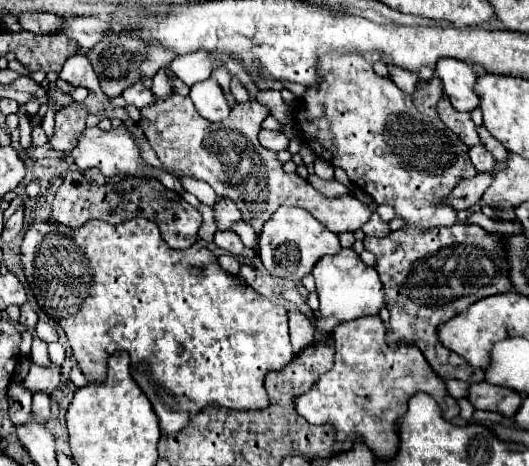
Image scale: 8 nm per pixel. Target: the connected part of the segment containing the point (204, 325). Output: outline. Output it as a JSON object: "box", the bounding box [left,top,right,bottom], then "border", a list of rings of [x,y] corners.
{"box":[22,219,294,433],"border":[[[52,219],[48,221],[34,221],[30,225],[30,229],[26,231],[26,237],[22,241],[22,255],[24,257],[40,257],[40,263],[46,263],[52,271],[50,273],[24,273],[26,281],[32,289],[32,295],[36,297],[40,309],[54,319],[54,323],[58,323],[66,337],[68,343],[72,347],[72,353],[78,361],[78,367],[82,369],[82,373],[92,381],[92,383],[102,383],[102,377],[106,377],[106,359],[114,353],[114,351],[128,351],[130,359],[132,359],[132,377],[134,381],[140,385],[140,389],[146,393],[146,397],[150,399],[158,419],[160,419],[160,429],[162,433],[176,433],[180,431],[186,421],[190,419],[190,415],[198,413],[200,409],[208,407],[208,405],[222,405],[228,409],[266,409],[268,407],[268,395],[264,389],[264,377],[268,371],[272,369],[282,369],[290,363],[290,359],[294,357],[292,345],[290,345],[290,337],[288,337],[288,317],[286,317],[286,309],[284,307],[276,307],[272,301],[268,301],[266,297],[262,297],[260,293],[256,293],[250,285],[246,285],[244,279],[226,273],[220,265],[216,255],[212,255],[212,251],[204,245],[200,245],[200,241],[196,241],[192,247],[176,251],[170,249],[166,245],[166,241],[160,237],[158,233],[158,225],[150,219],[130,219],[118,225],[110,225],[106,221],[90,221],[80,229],[70,229],[66,225],[60,225]]]}

